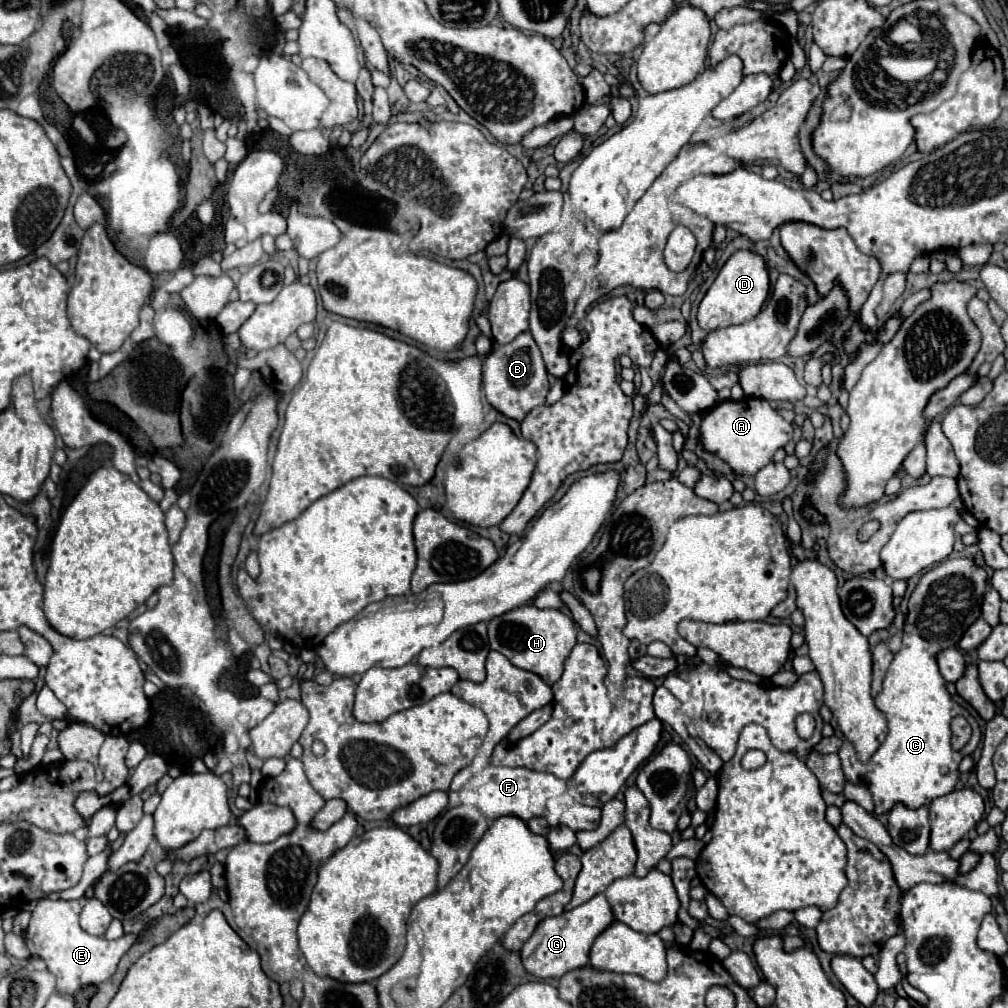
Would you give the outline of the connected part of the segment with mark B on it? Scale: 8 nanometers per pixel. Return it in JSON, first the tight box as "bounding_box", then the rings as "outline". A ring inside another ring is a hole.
{"bounding_box":[484,331,550,421],"outline":[[[530,331],[520,333],[514,341],[506,343],[506,345],[498,345],[496,351],[484,359],[486,399],[494,409],[504,413],[506,417],[522,421],[528,411],[546,403],[548,389],[550,389],[548,371],[544,367],[542,353],[540,353],[534,337],[530,335]]]}

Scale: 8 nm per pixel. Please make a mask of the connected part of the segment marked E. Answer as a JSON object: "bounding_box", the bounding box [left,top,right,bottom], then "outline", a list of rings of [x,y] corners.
{"bounding_box":[26,899,136,995],"outline":[[[40,899],[32,911],[32,919],[26,931],[26,937],[32,941],[32,953],[40,957],[48,971],[58,979],[58,993],[72,995],[86,985],[100,985],[110,979],[116,971],[120,957],[132,947],[136,935],[124,935],[120,939],[108,941],[104,937],[94,937],[78,925],[80,901],[50,901]]]}

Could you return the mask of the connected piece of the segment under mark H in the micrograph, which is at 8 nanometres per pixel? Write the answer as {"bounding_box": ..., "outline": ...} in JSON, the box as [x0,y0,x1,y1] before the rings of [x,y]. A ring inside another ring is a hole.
{"bounding_box":[488,605,576,685],"outline":[[[522,605],[506,615],[488,621],[490,647],[510,659],[520,669],[534,671],[544,683],[554,685],[564,673],[564,661],[576,645],[576,623],[570,615],[558,609],[538,609],[534,605]]]}

